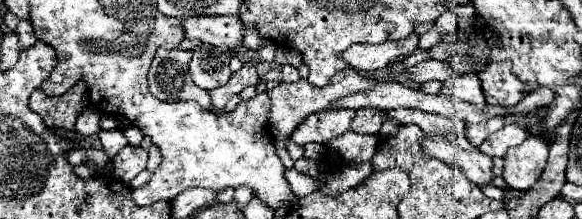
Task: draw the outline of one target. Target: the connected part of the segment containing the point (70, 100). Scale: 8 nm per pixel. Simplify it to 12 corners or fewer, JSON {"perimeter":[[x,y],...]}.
{"perimeter":[[82,81],[60,97],[36,89],[28,107],[50,129],[74,129],[88,105]]}

